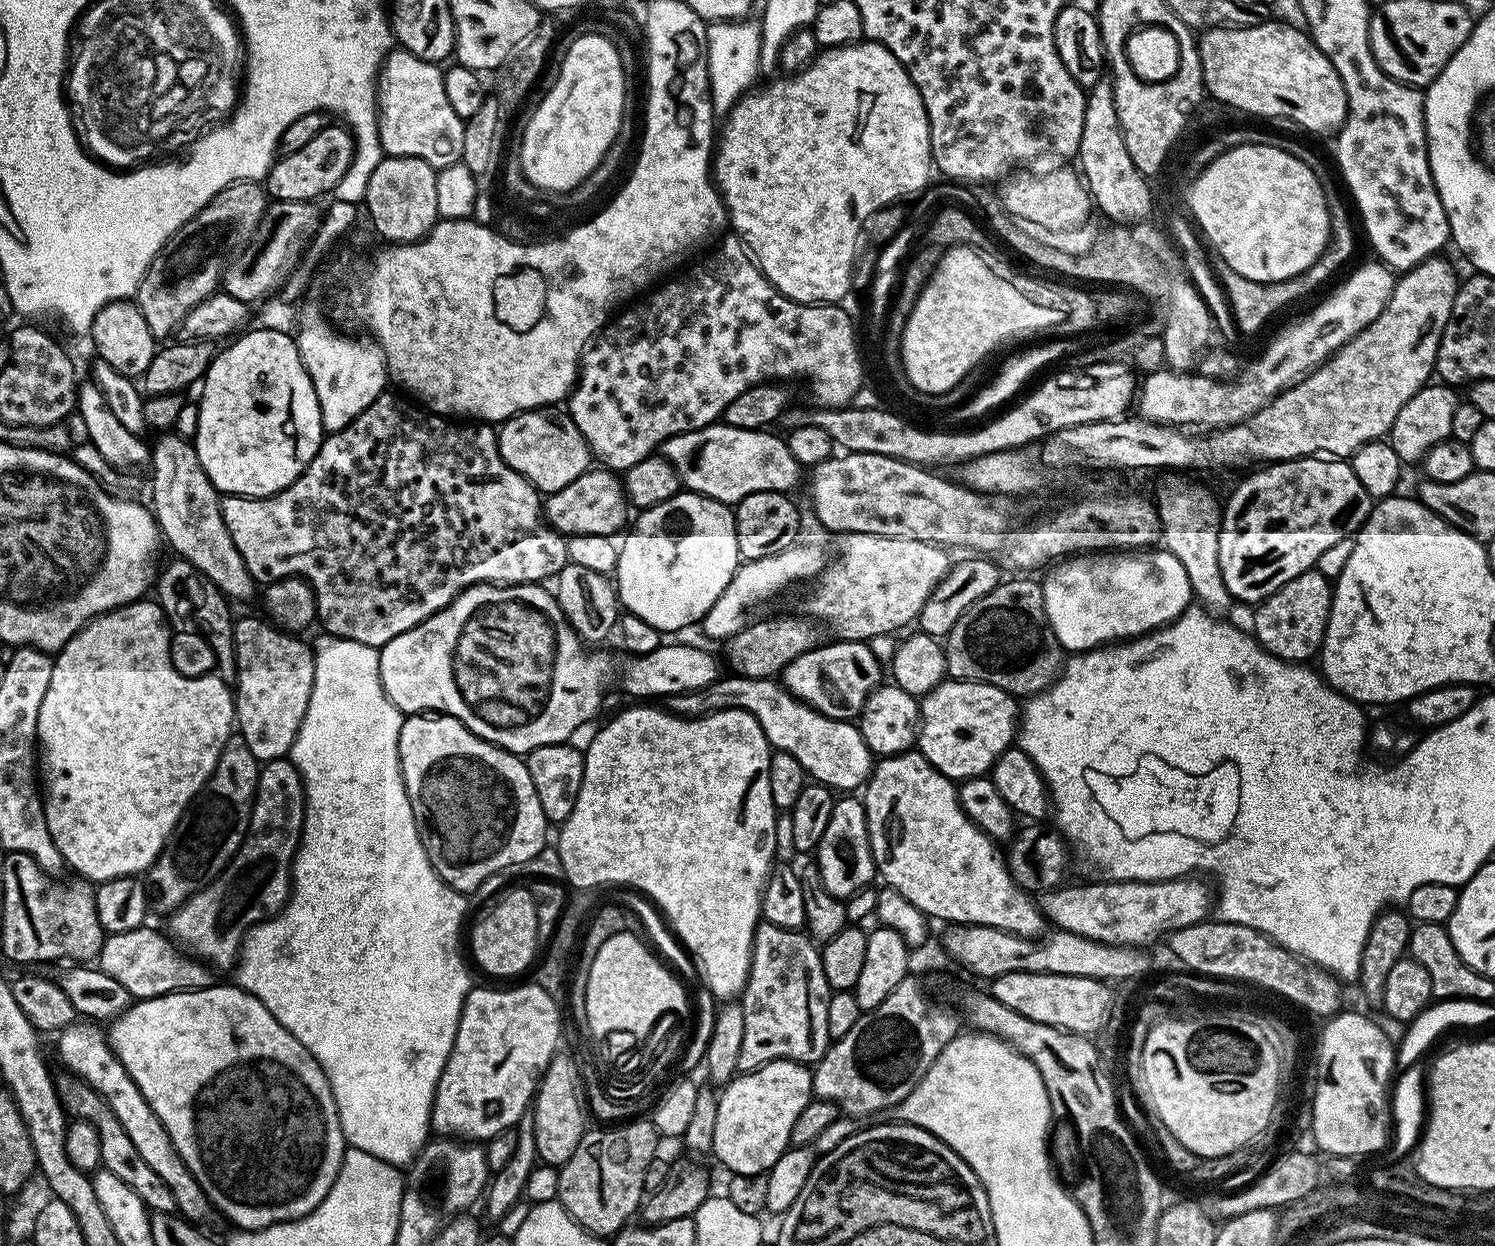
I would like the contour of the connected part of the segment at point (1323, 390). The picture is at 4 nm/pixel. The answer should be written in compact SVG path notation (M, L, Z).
M1444 254L1431 256L1403 273L1397 279L1382 314L1378 314L1378 318L1374 318L1374 322L1370 322L1370 326L1361 330L1351 342L1343 344L1329 360L1294 387L1278 394L1250 418L1229 428L1212 430L1212 452L1216 452L1216 460L1224 460L1224 470L1234 470L1239 464L1248 464L1251 460L1279 462L1316 458L1321 454L1328 458L1348 458L1363 444L1387 437L1402 406L1406 406L1406 402L1433 379L1438 346L1452 313L1457 287L1456 268Z

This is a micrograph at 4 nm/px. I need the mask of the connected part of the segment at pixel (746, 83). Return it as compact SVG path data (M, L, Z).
M751 19L712 22L708 29L708 81L712 84L712 106L726 114L741 96L757 83L760 70L760 25Z

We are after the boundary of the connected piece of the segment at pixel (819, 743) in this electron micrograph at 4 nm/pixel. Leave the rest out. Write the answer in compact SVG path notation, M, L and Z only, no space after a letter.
M728 674L725 680L724 677L717 678L713 684L698 692L680 692L676 696L667 697L666 708L678 716L689 718L708 716L711 712L731 708L749 712L758 722L758 726L762 726L769 744L776 752L785 752L798 758L805 773L815 783L826 784L840 794L852 794L863 789L868 783L868 777L872 775L873 754L853 721L835 720L814 710L790 695L783 683L775 679L759 680Z

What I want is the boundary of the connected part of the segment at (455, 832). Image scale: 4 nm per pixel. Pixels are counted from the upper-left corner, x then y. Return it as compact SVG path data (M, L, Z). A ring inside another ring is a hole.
M412 714L398 734L398 754L422 846L434 870L455 892L471 894L491 876L528 864L543 850L544 835L550 831L550 825L542 814L542 802L538 802L538 790L534 790L527 763L517 753L475 736L452 716Z

